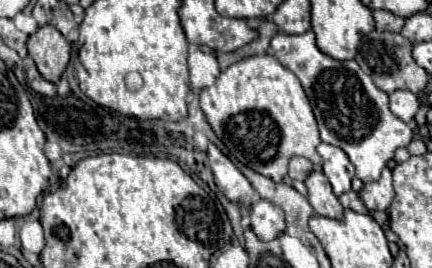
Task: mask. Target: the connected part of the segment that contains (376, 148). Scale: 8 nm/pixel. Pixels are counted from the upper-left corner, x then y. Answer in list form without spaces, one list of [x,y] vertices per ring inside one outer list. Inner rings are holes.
[[[312,30],[304,34],[276,32],[270,40],[270,48],[274,58],[278,58],[278,62],[292,70],[302,82],[302,88],[312,102],[322,142],[342,148],[354,164],[356,176],[364,184],[376,182],[382,168],[394,158],[396,148],[408,146],[414,136],[412,128],[390,112],[388,94],[374,86],[372,78],[360,70],[356,60],[340,62],[320,52]]]

